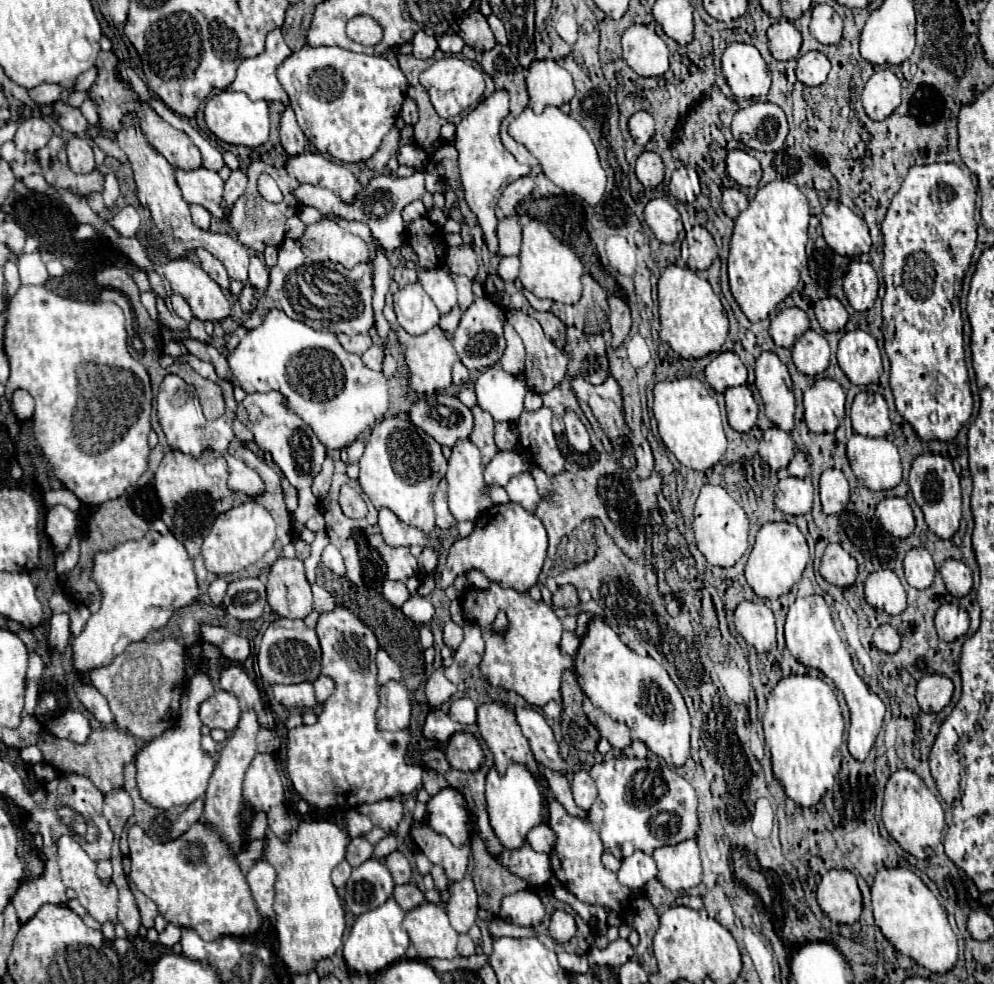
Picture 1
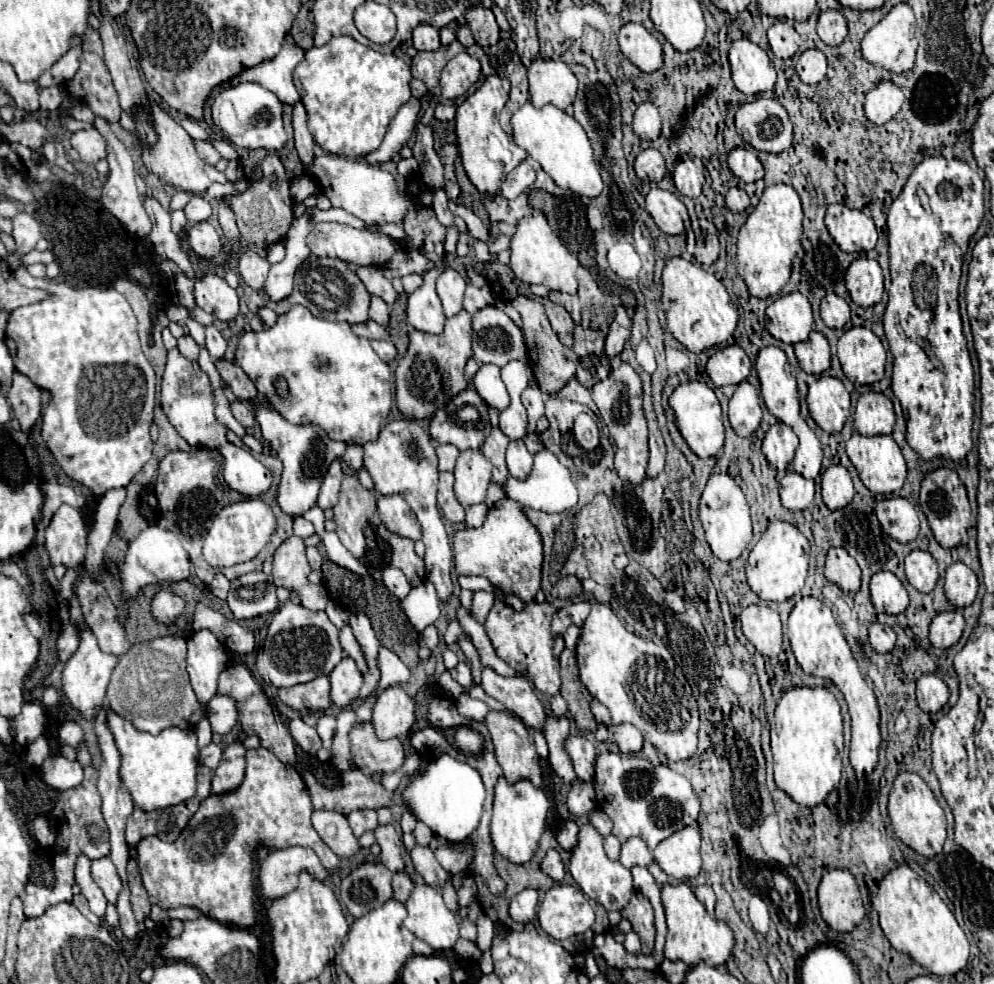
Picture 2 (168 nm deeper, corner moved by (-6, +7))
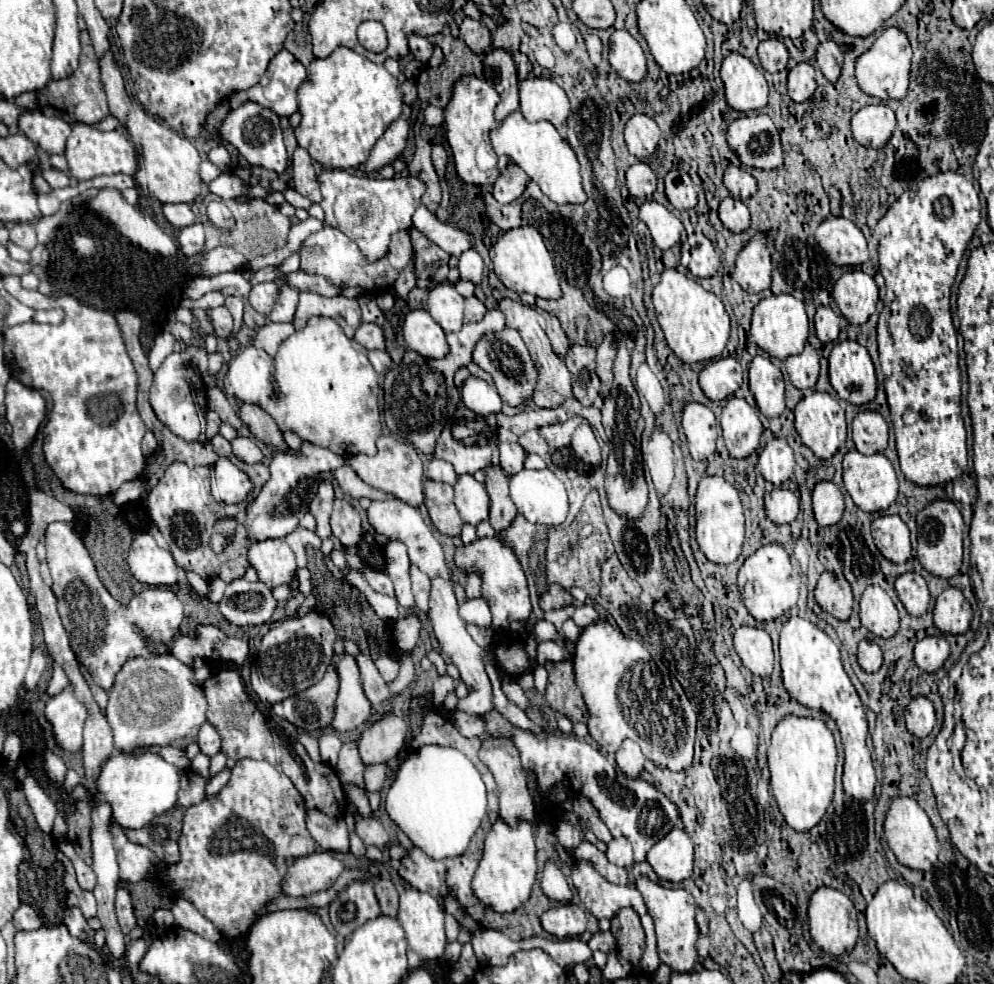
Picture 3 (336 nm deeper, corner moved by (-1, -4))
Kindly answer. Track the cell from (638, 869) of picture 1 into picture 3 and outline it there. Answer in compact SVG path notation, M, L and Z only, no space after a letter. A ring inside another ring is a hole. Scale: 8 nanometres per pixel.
M612 839L608 843L608 851L606 851L606 857L610 863L618 865L618 867L624 867L624 869L630 869L634 867L634 857L632 857L632 847L630 847L630 841L628 839Z

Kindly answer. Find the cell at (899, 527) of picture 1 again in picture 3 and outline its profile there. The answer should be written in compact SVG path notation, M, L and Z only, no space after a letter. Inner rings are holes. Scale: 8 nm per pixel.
M882 515L872 523L872 537L880 553L892 563L908 561L910 547L910 531L900 515Z

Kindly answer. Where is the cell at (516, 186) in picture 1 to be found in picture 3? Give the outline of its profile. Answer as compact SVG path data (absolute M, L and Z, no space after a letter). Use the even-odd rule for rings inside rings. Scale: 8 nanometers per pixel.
M510 163L506 167L506 171L494 183L492 195L498 203L512 203L514 199L518 199L524 193L528 181L530 181L530 177L518 165Z

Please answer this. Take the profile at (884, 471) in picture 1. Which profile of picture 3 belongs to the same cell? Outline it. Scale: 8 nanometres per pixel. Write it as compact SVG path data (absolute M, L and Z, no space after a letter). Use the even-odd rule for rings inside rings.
M852 449L844 455L842 467L844 467L846 491L850 493L856 507L860 507L862 511L870 511L870 513L882 511L882 509L888 509L896 501L896 497L898 497L898 477L896 477L892 463L888 461L888 457L884 453L862 455L860 451Z

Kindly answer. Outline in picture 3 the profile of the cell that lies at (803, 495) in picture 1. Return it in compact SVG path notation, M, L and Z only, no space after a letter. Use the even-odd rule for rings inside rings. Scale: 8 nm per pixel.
M774 489L764 497L766 503L766 515L770 521L782 525L792 523L796 515L800 513L800 501L790 489Z

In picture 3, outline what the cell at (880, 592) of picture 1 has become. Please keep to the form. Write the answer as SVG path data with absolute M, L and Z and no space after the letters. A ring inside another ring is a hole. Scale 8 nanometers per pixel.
M876 585L866 587L860 599L862 625L878 637L892 637L900 627L900 617L890 595Z

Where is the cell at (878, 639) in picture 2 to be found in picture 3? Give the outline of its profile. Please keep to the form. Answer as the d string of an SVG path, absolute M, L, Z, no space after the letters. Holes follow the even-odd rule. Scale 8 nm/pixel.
M860 641L858 645L858 663L864 671L876 673L882 667L882 649L874 641Z

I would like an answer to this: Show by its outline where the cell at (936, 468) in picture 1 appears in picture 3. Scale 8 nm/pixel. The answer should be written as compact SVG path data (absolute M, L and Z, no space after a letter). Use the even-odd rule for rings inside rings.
M936 499L916 515L916 523L918 523L918 551L916 551L916 557L920 559L920 563L932 575L946 577L946 579L956 575L960 565L962 565L962 529L964 529L964 521L962 521L960 509L948 499Z

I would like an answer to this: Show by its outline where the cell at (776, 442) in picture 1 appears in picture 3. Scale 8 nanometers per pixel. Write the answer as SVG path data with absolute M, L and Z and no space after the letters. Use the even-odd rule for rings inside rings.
M772 439L766 443L766 447L760 453L758 459L758 471L762 477L772 483L774 487L780 487L784 481L788 481L794 473L794 453L786 439Z

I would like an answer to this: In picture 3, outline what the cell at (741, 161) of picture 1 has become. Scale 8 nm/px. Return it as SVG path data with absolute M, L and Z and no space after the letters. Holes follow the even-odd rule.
M736 165L726 167L724 185L732 193L732 197L742 199L742 201L756 193L756 179L744 167L736 167Z

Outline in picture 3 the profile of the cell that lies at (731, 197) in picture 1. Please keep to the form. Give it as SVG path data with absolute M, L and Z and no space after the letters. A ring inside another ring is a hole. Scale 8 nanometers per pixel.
M726 197L720 203L718 213L720 213L720 219L722 219L724 227L730 229L730 231L734 231L734 233L742 233L750 225L750 213L748 213L746 205L740 199Z

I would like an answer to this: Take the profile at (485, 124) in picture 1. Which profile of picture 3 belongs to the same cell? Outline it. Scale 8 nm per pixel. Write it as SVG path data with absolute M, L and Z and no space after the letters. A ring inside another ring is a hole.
M466 75L454 85L452 101L444 109L446 139L452 147L456 171L460 179L470 185L480 185L480 187L494 185L498 175L510 163L508 157L498 157L490 143L490 131L498 127L494 119L494 107L498 105L498 101L500 101L500 95L492 85L488 85L484 79L478 79L474 75Z

